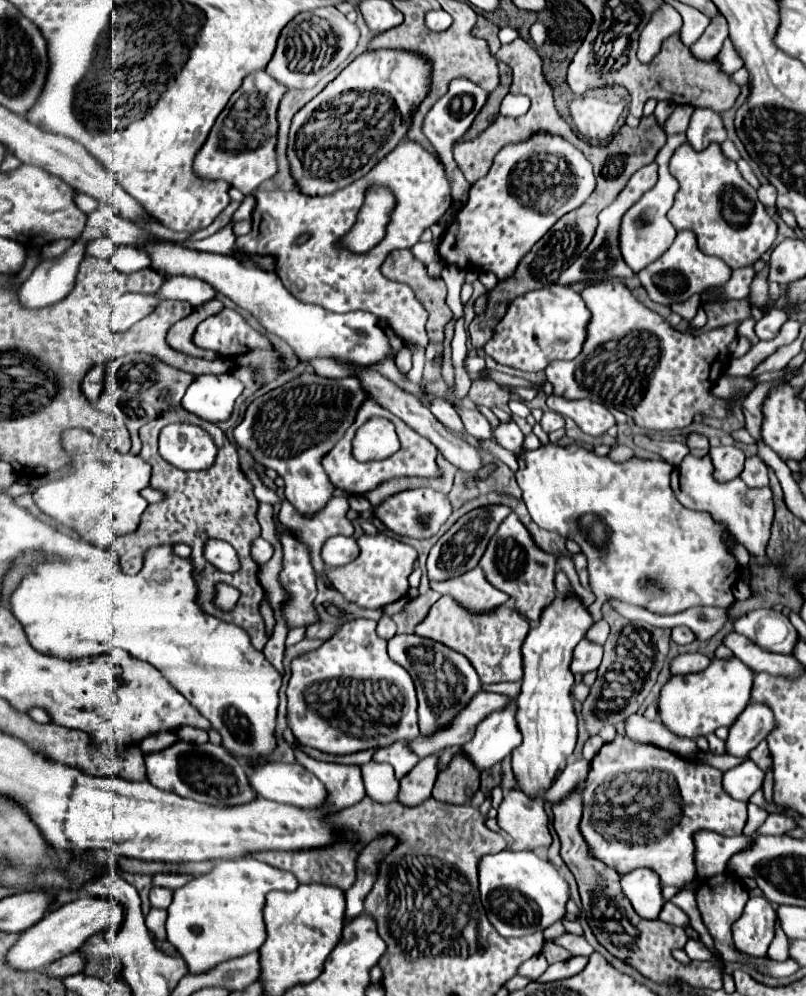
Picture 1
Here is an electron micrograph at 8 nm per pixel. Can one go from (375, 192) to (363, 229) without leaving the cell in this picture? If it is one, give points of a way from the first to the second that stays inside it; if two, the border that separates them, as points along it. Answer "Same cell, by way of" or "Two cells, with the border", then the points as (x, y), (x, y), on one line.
Same cell, by way of (377, 211)

